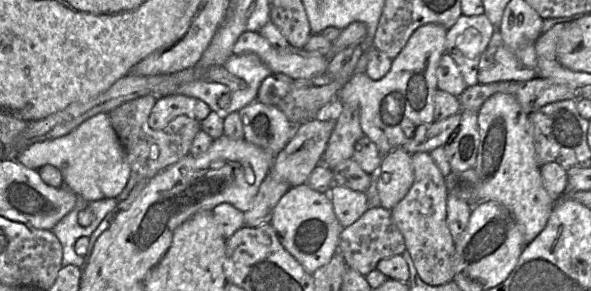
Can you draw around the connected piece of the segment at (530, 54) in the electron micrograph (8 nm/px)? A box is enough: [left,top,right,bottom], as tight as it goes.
[478,29,537,84]

